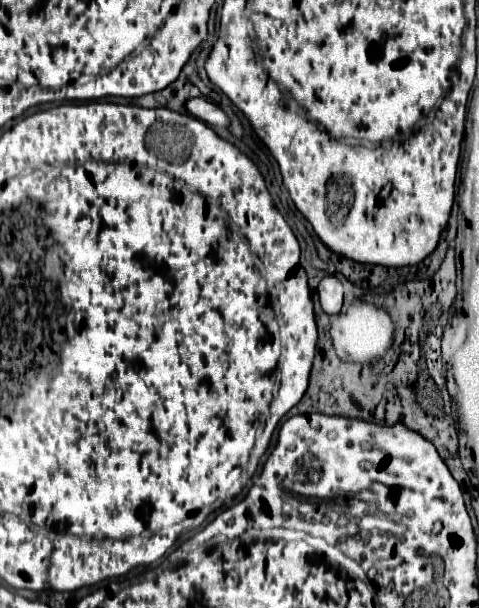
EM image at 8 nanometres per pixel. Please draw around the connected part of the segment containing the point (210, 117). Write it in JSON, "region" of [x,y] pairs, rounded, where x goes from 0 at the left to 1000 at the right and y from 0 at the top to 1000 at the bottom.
{"region":[[[424,158],[395,161],[386,168],[386,181],[390,181],[390,188],[399,188],[399,191],[407,191],[407,194],[441,204],[441,207],[474,207],[470,184],[453,171],[445,171],[441,164],[432,164]]]}

